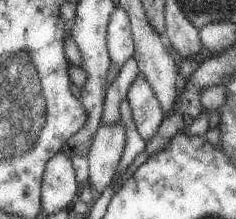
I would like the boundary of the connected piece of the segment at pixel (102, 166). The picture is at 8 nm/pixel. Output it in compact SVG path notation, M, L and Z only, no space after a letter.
M119 124L99 125L86 153L89 174L86 185L99 194L114 179L124 147L124 127Z

